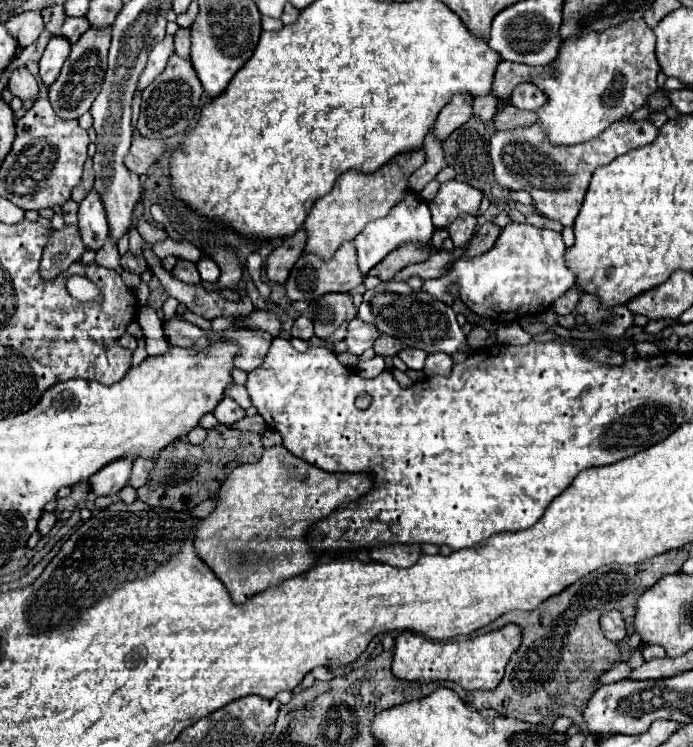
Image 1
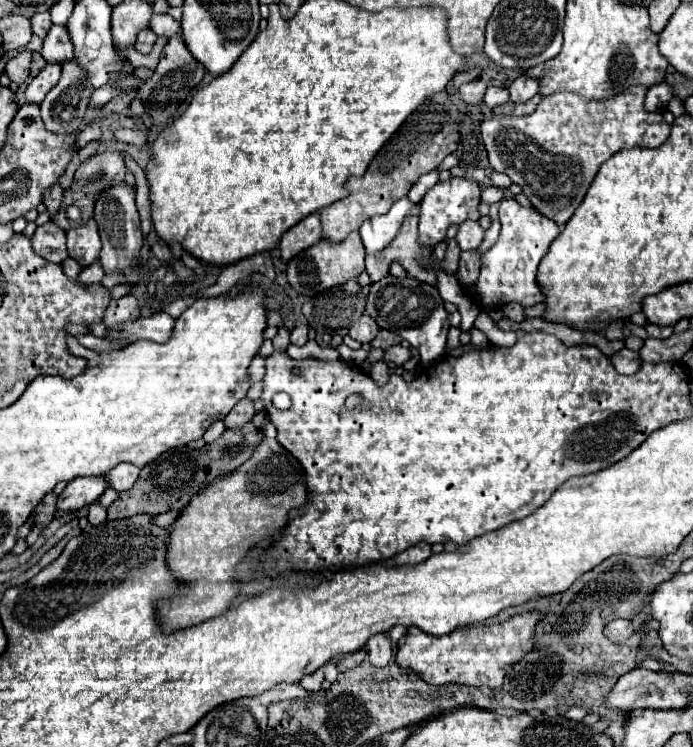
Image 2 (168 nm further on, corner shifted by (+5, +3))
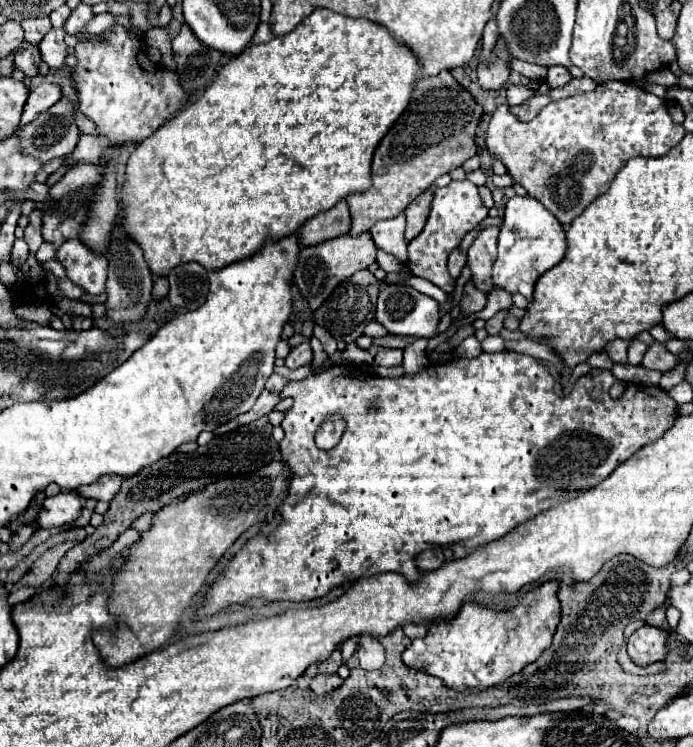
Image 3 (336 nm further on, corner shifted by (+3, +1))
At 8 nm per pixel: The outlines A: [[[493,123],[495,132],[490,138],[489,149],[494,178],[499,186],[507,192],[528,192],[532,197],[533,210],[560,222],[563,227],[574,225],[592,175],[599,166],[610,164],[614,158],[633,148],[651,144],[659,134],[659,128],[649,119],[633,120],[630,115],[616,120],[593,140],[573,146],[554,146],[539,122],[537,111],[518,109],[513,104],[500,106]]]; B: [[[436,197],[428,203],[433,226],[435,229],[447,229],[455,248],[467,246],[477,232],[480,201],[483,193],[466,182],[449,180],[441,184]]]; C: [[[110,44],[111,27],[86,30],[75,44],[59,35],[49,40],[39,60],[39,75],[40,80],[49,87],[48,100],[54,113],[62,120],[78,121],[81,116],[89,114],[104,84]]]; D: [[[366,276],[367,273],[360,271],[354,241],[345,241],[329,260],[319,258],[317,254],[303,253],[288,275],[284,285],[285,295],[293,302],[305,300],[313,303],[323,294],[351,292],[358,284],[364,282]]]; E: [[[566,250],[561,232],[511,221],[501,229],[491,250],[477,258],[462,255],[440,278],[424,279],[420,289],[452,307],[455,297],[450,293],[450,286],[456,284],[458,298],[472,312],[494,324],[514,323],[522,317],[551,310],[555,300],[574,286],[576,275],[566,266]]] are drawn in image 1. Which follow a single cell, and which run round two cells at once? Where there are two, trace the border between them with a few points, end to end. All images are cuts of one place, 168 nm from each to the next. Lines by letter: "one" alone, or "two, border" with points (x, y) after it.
A: two, border (538, 121), (534, 121), (530, 125), (495, 131)
B: two, border (476, 217), (469, 213), (462, 213), (447, 229)
C: two, border (71, 44), (69, 53), (60, 68), (57, 78), (49, 87)
D: one
E: one

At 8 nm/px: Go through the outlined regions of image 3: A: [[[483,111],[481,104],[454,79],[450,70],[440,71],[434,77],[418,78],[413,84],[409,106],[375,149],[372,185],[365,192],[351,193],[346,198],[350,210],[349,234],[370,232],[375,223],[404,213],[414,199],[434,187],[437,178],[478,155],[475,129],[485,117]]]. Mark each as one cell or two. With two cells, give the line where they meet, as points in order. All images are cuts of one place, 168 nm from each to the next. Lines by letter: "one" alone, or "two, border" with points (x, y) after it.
A: one

